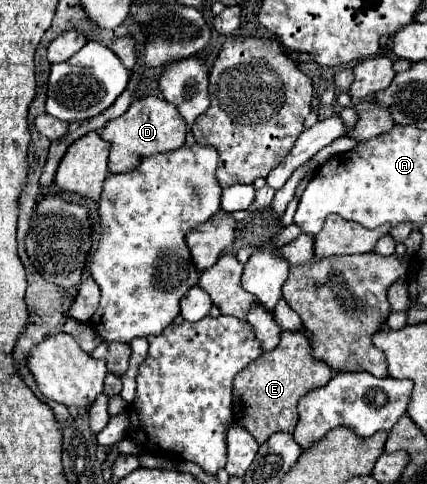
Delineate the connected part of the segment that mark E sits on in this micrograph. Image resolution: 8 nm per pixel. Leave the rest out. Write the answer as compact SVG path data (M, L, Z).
M282 332L280 344L250 362L234 378L234 422L264 444L274 432L292 432L298 424L298 400L312 388L326 386L332 370L310 358L310 342L304 332Z

